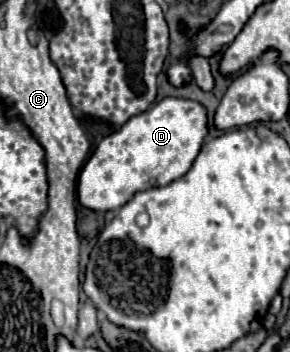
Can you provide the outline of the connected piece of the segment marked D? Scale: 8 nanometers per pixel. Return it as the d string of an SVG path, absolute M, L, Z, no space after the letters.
M164 98L98 144L78 178L80 204L94 212L108 212L124 206L140 190L178 180L194 164L206 136L208 116L202 104L184 98Z

